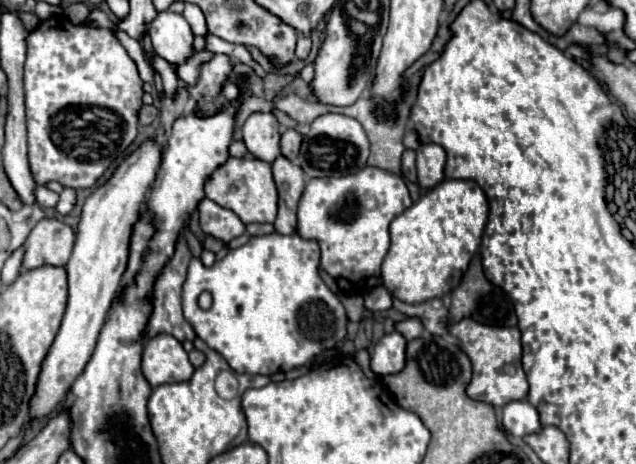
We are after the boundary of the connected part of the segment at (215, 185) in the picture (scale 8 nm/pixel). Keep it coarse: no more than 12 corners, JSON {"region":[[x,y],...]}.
{"region":[[228,158],[206,198],[244,224],[274,222],[270,164]]}

